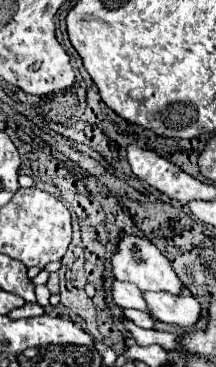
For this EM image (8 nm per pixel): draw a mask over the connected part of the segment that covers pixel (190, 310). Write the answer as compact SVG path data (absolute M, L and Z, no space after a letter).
M145 291L143 299L149 307L149 313L153 319L173 323L179 327L191 327L199 317L199 303L193 295L183 291L181 295L171 293L153 293Z

